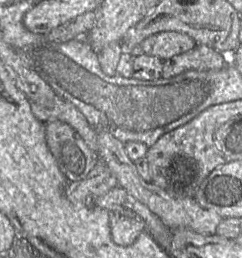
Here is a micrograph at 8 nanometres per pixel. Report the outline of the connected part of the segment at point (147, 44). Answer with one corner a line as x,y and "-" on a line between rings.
163,31
143,40
139,51
166,60
191,51
196,46
196,41
187,34
177,31

